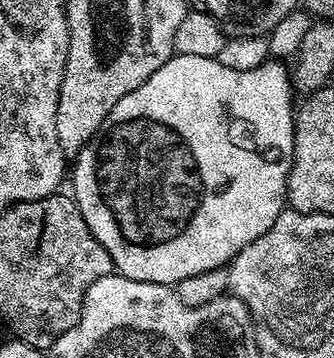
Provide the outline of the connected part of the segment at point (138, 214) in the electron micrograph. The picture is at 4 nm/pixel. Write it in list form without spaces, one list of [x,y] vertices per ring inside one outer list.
[[[174,54],[162,66],[158,66],[158,70],[154,70],[154,74],[150,74],[150,78],[146,78],[146,82],[142,82],[142,86],[138,86],[138,90],[130,90],[130,94],[126,94],[126,98],[122,98],[122,102],[118,102],[118,106],[114,106],[114,110],[110,110],[110,114],[102,122],[102,126],[96,132],[96,137],[89,140],[88,145],[74,158],[73,166],[70,168],[70,184],[72,180],[71,195],[74,197],[78,210],[82,214],[82,218],[86,218],[86,226],[90,226],[90,230],[94,234],[94,238],[98,238],[98,242],[102,246],[106,246],[106,254],[110,254],[113,269],[119,275],[126,278],[134,278],[138,282],[154,282],[155,284],[167,284],[174,286],[178,282],[182,282],[182,278],[194,278],[194,274],[206,274],[206,270],[214,270],[231,264],[233,258],[246,246],[250,246],[250,242],[254,242],[254,238],[262,238],[262,234],[266,234],[266,230],[270,230],[270,226],[274,226],[274,222],[278,218],[278,214],[285,211],[286,197],[288,194],[288,175],[292,169],[292,155],[294,154],[294,130],[296,129],[296,117],[294,115],[294,104],[292,108],[292,96],[294,97],[294,89],[290,79],[290,72],[287,67],[283,68],[283,63],[269,62],[262,66],[254,66],[254,70],[230,70],[230,66],[222,66],[222,62],[218,62],[216,58],[194,58],[194,54]]]

